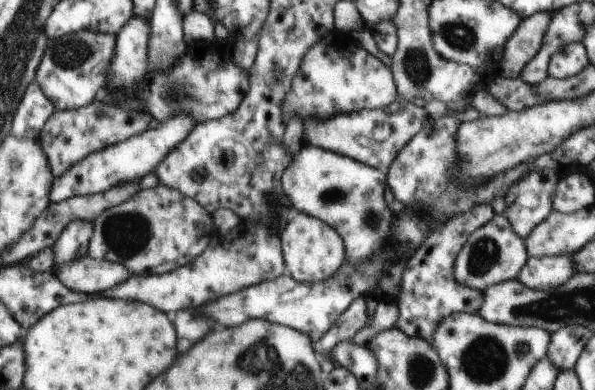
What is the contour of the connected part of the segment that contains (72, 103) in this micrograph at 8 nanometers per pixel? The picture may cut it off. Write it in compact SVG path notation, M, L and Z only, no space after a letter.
M82 30L66 37L49 40L35 81L56 110L75 110L98 100L109 78L109 63L116 53L117 36Z

